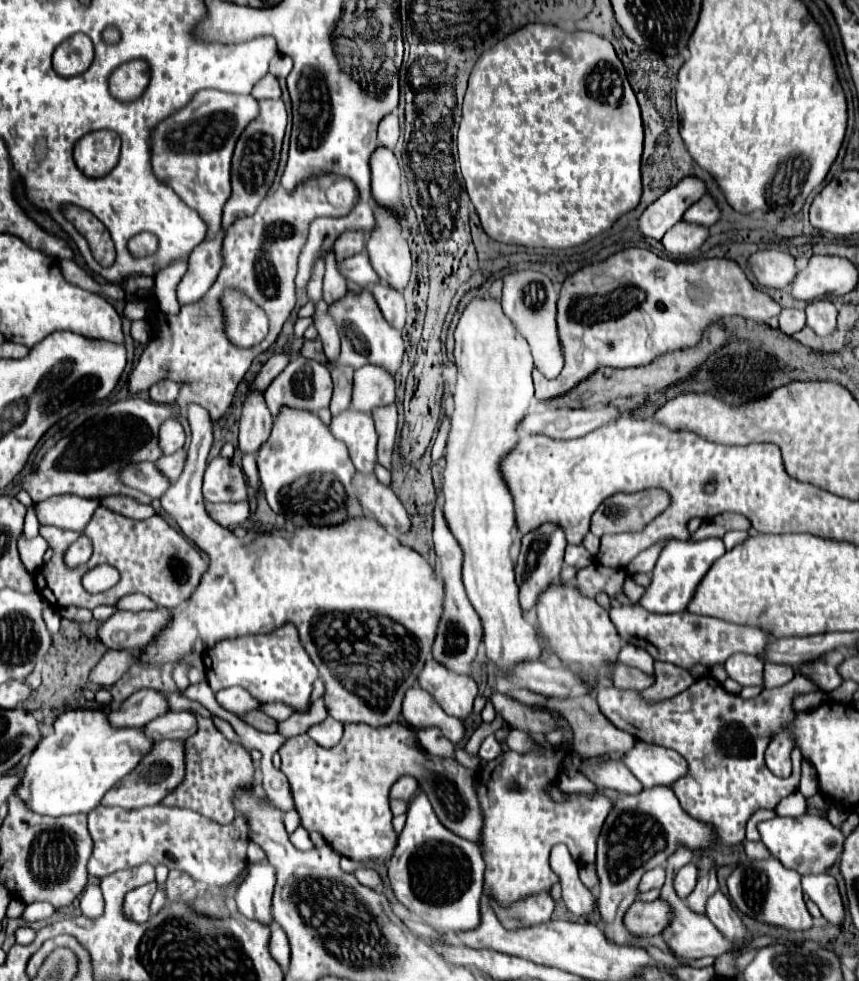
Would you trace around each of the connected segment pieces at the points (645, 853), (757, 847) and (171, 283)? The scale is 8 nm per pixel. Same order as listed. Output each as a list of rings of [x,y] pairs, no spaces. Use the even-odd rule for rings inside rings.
[[[656,786],[650,790],[642,790],[636,796],[620,796],[614,802],[602,826],[602,834],[598,838],[598,858],[596,858],[596,870],[600,876],[598,908],[600,908],[604,934],[608,936],[608,940],[612,940],[614,944],[628,944],[632,948],[644,948],[644,950],[648,946],[656,946],[672,955],[660,935],[632,936],[624,928],[622,916],[628,910],[628,906],[636,900],[636,890],[644,872],[666,864],[666,860],[678,850],[678,846],[684,846],[688,850],[706,850],[712,846],[712,840],[718,840],[716,828],[684,812],[672,788]]]
[[[746,842],[744,848],[746,848],[746,856],[752,858],[752,860],[766,860],[766,858],[770,858],[770,852],[768,852],[768,848],[762,842]]]
[[[186,260],[174,262],[172,266],[168,266],[166,270],[156,274],[156,284],[154,284],[154,294],[158,300],[158,306],[162,312],[168,314],[176,314],[178,312],[178,298],[176,298],[176,286],[180,282],[180,278],[186,272]]]

